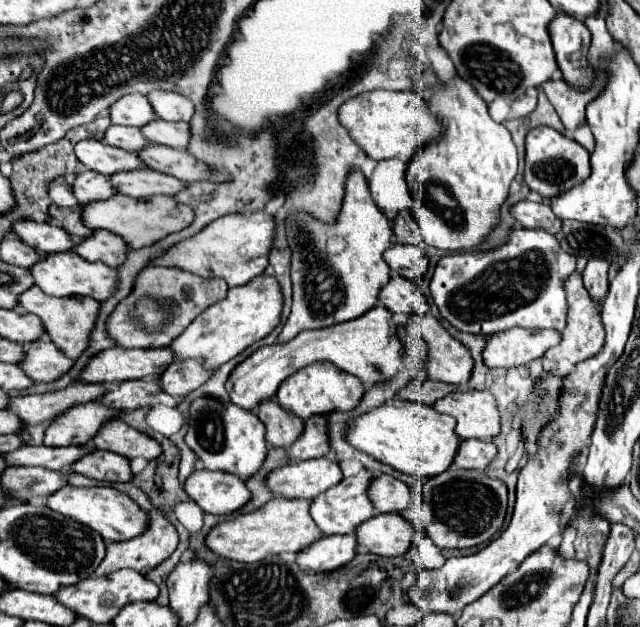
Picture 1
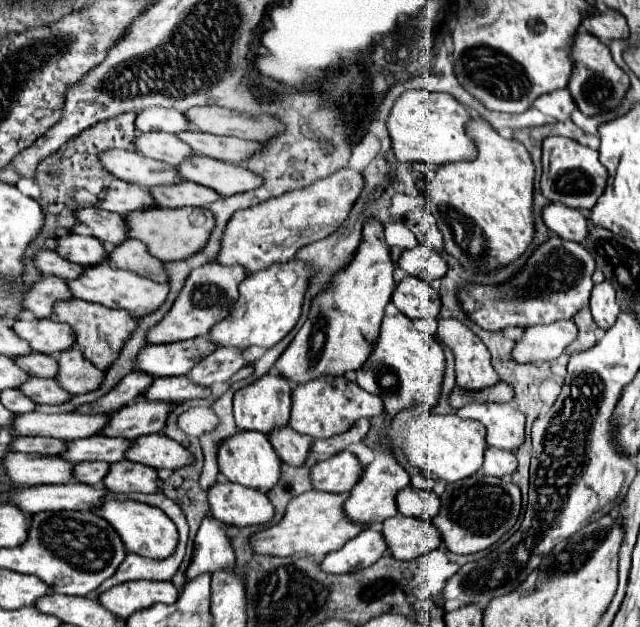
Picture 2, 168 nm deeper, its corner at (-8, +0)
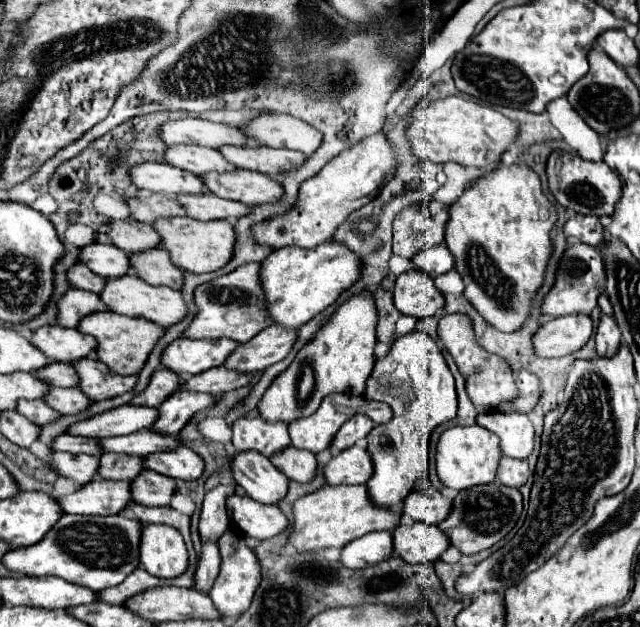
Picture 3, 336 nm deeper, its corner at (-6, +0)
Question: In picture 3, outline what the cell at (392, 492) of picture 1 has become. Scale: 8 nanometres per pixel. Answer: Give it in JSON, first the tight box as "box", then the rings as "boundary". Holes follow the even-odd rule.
{"box":[404,489,452,525],"boundary":[[[414,489],[404,501],[404,513],[410,515],[414,521],[440,525],[452,511],[452,501],[446,499],[440,491],[432,491],[430,495]]]}

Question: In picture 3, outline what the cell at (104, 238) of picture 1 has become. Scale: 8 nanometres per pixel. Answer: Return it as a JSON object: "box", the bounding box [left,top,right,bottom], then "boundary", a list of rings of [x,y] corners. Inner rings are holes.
{"box":[130,249,184,291],"boundary":[[[150,249],[144,253],[130,255],[132,257],[132,273],[144,279],[150,285],[166,285],[176,291],[184,285],[184,271],[178,269],[166,249]]]}

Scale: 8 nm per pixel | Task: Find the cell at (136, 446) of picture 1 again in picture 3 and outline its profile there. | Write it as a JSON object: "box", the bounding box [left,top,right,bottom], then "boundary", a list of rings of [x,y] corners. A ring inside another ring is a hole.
{"box":[144,447,204,481],"boundary":[[[178,447],[176,451],[166,451],[166,453],[162,451],[148,455],[144,459],[144,467],[172,479],[196,481],[204,471],[204,461],[192,449]]]}

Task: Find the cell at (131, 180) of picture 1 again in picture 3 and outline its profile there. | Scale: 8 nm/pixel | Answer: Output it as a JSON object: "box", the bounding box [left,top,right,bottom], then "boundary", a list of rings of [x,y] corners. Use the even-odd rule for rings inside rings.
{"box":[178,193,250,221],"boundary":[[[202,193],[202,195],[180,195],[178,201],[182,207],[186,207],[186,215],[200,221],[212,221],[212,219],[228,219],[238,221],[244,215],[250,215],[250,207],[244,203],[234,203],[228,199],[218,199],[214,193]]]}

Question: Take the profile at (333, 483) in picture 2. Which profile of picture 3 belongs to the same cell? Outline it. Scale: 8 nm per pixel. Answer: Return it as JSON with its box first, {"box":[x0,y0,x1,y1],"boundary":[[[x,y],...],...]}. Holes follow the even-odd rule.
{"box":[324,447,374,485],"boundary":[[[350,447],[332,457],[324,467],[324,477],[330,485],[360,485],[366,483],[374,473],[372,457],[364,447]]]}

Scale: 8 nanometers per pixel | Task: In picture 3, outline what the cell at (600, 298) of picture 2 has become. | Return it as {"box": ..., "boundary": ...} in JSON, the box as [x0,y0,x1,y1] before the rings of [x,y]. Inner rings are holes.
{"box":[596,315,620,357],"boundary":[[[602,315],[596,329],[596,353],[600,357],[612,357],[620,347],[620,331],[612,317]]]}

